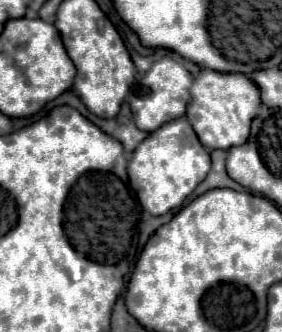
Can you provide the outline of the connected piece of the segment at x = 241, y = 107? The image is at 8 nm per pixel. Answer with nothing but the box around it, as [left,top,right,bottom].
[187,68,261,150]

